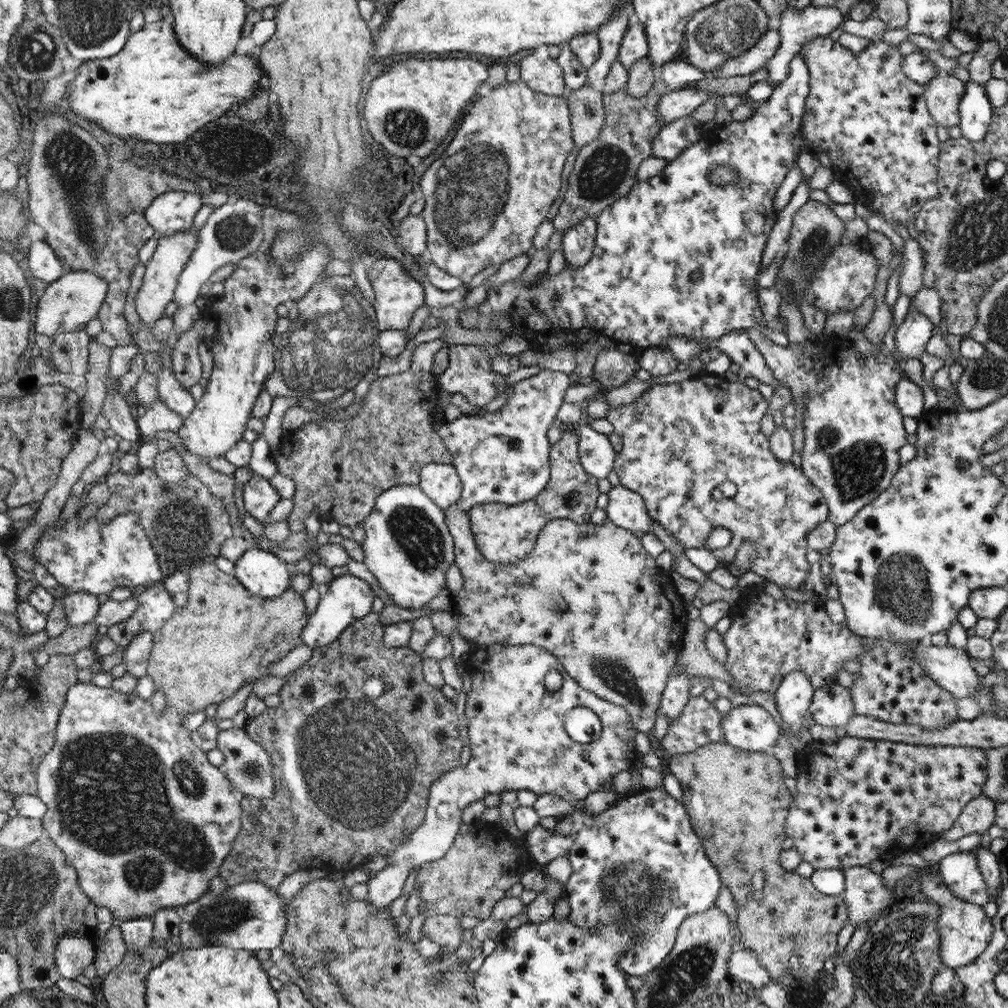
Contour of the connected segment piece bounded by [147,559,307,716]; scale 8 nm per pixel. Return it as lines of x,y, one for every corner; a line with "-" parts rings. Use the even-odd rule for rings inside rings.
213,559
197,562
195,567
188,573
188,602
186,606
180,606
175,613
164,623
160,630
153,633
153,652
150,653
147,674
153,678
157,690
162,690
165,694
166,704
168,708
176,710
183,716
192,712
206,711
210,706
217,706
225,698
233,696
233,694
246,682
255,682
263,676
270,675
269,668
272,662
284,658
290,650
296,648
299,644
303,644
302,630
307,624
305,617
305,603
302,594
294,591
294,589
276,598
262,598
251,595
251,592
243,586
236,578
230,578
228,574
221,572
214,563

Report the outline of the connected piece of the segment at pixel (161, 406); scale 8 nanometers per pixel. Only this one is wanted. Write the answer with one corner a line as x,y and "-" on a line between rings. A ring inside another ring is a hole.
160,399
155,400
152,406
146,409
144,415
139,417
140,433
143,439
155,437
158,430
172,430
178,432
182,426
183,418
170,410

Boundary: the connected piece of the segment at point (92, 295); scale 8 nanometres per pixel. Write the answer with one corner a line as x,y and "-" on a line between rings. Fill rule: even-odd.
95,269
67,272
58,282
49,285
45,295
40,298
35,330
51,338
59,333
86,330
89,322
99,318
109,290
109,280
95,272

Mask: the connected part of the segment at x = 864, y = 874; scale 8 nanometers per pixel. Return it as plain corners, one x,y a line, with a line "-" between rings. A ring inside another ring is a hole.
853,866
842,869
845,876
845,899
849,919
858,930
860,926
872,929
898,903
896,889
882,883
881,874
872,872
868,866

